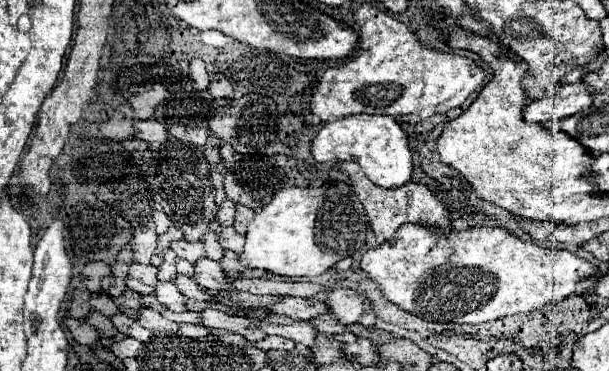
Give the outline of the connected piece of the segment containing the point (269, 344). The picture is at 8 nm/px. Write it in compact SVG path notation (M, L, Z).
M266 336L262 342L256 342L256 348L260 350L284 350L284 352L290 352L294 350L294 342L292 340L286 340L282 336Z

